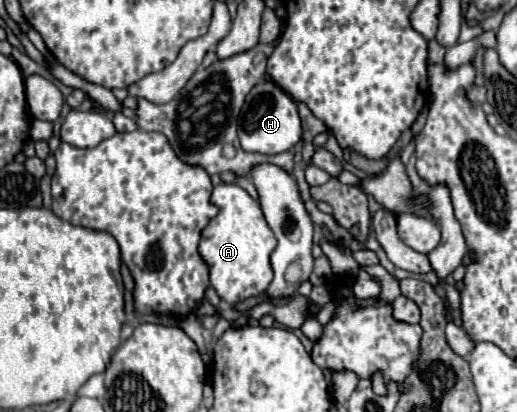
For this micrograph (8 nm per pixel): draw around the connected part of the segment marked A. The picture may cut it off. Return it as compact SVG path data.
M219 184L211 192L211 204L219 208L219 214L203 228L199 242L199 256L209 266L209 282L229 304L237 304L245 298L261 294L273 280L269 256L277 246L277 240L265 222L259 202L255 202L239 184Z

